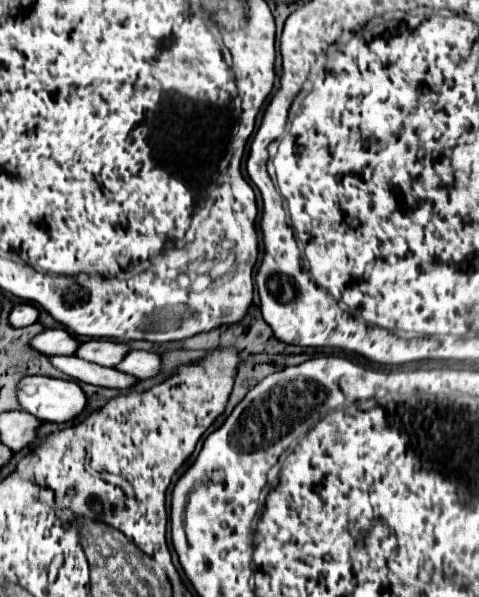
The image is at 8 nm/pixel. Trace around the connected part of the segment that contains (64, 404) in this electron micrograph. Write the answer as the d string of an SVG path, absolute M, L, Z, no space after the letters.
M41 375L23 379L17 395L23 411L51 423L71 421L79 417L87 405L87 397L75 381Z

